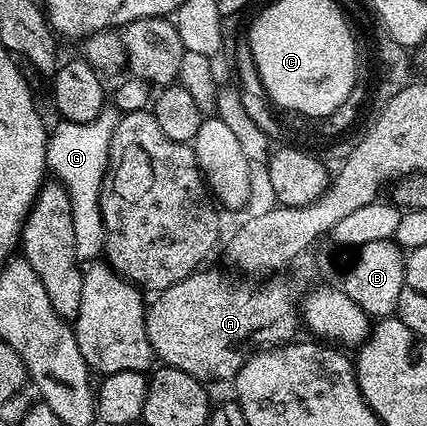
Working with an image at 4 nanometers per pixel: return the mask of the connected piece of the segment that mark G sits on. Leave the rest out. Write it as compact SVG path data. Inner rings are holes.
M104 108L103 112L97 115L89 123L73 123L72 121L60 120L57 128L47 139L47 168L50 176L58 184L65 187L69 195L69 203L73 211L73 239L75 240L75 250L80 262L90 263L104 252L107 239L107 230L103 227L103 216L99 210L99 196L103 193L103 183L108 176L109 170L109 147L111 146L111 136L117 127L120 114L114 108Z

